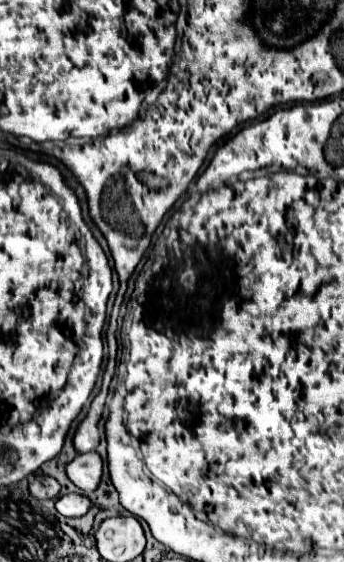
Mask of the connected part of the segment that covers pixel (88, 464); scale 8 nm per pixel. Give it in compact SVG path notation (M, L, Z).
M96 451L90 453L80 453L72 463L68 463L66 473L70 477L70 481L82 489L84 493L94 491L100 481L102 481L102 473L104 473L104 461Z

